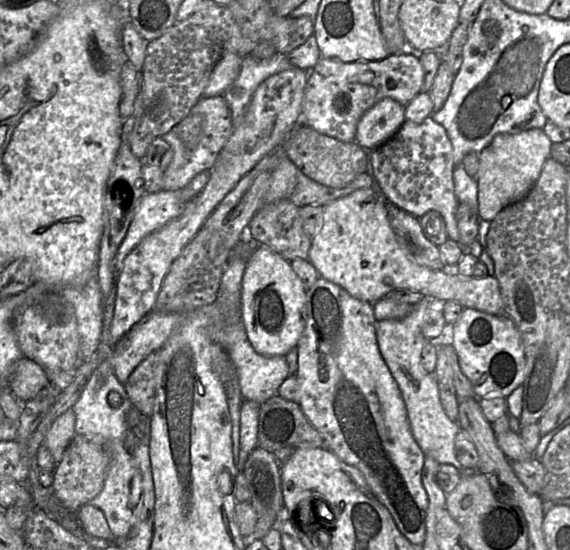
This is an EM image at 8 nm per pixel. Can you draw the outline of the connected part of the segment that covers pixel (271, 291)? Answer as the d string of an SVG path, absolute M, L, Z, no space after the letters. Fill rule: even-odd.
M263 243L254 244L242 280L241 313L256 352L285 356L298 345L306 324L306 289L290 261Z

